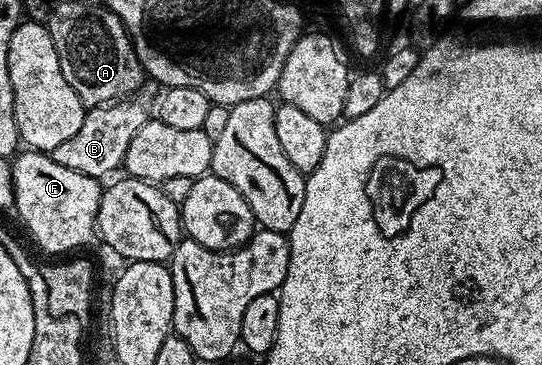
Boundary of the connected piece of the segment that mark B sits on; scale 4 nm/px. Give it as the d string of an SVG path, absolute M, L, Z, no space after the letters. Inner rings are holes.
M136 94L131 98L113 100L111 104L98 104L89 107L82 118L82 126L66 142L54 146L50 153L58 166L66 166L70 170L78 170L78 174L86 174L97 178L111 177L115 168L119 169L126 158L126 150L130 150L130 142L134 134L146 126L150 118L148 100L144 94Z

